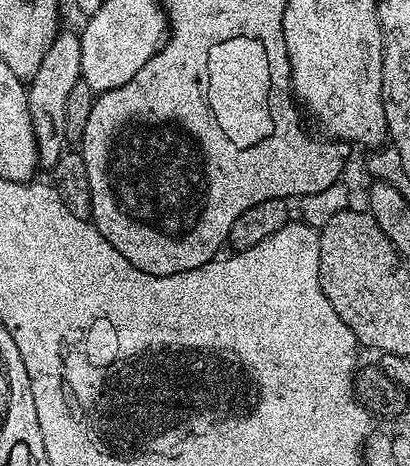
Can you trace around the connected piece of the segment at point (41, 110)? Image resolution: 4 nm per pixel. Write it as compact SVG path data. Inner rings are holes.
M59 32L52 47L48 47L48 55L44 55L40 63L40 71L36 71L34 78L28 82L28 103L38 148L38 164L46 171L53 170L57 160L68 149L64 119L68 116L68 95L72 95L72 87L82 80L81 47L82 38L77 32Z

